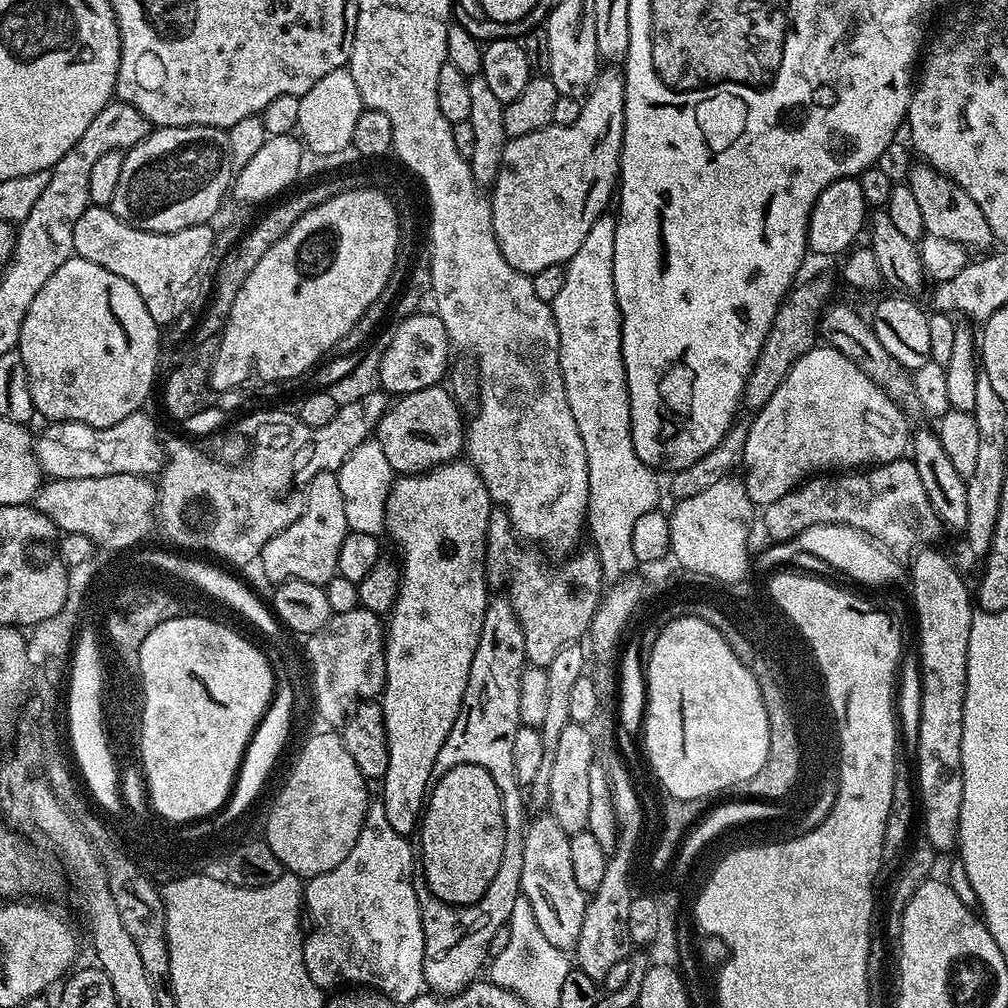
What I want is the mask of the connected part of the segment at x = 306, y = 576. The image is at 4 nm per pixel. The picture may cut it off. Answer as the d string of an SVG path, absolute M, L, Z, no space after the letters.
M319 472L304 492L304 509L286 530L274 534L260 552L258 567L272 579L301 580L325 585L337 575L338 550L349 534L346 522L346 502L342 502L342 486L336 472Z

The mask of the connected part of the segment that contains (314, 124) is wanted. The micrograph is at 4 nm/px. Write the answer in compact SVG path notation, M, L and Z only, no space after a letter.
M347 67L334 70L326 74L298 102L298 129L299 139L303 147L308 148L316 156L336 156L345 147L351 145L354 138L354 125L365 110L362 94L358 94L358 86L354 86L354 78Z

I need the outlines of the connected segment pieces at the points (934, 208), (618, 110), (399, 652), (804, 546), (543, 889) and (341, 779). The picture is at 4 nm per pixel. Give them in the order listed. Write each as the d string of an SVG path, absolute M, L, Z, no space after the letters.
M927 166L920 167L909 170L906 183L910 190L914 190L914 198L918 201L918 207L922 209L925 233L934 238L946 238L950 242L958 242L969 250L991 249L988 247L994 244L992 227L990 222L986 222L986 214L982 214L978 202L974 202L974 198L970 198L970 194L962 190L962 186L958 186L943 172Z
M601 71L592 89L583 97L578 119L570 126L547 124L534 134L513 136L504 145L502 163L496 175L495 184L490 188L492 225L494 234L506 262L514 270L531 274L546 270L546 266L567 265L578 246L590 234L590 226L599 216L609 211L608 203L613 203L620 175L620 151L624 145L624 78L619 71Z
M464 458L450 460L427 472L397 475L386 498L386 536L396 543L398 551L404 552L404 565L398 568L396 601L386 616L386 682L382 707L384 733L388 739L388 765L382 777L382 799L390 826L403 836L411 837L412 831L415 833L421 823L422 809L433 779L434 758L438 758L438 750L442 750L442 742L446 742L446 734L450 734L450 726L454 726L466 694L474 650L478 650L478 638L482 634L482 622L490 599L486 561L488 521L492 511L494 505L482 478L474 465Z
M819 523L808 526L796 539L799 551L814 554L828 563L833 571L840 571L854 581L866 586L900 584L907 581L908 570L899 560L892 558L877 541L874 541L864 529L848 524Z
M536 814L536 817L527 821L524 830L524 845L522 846L522 878L520 879L520 891L530 902L530 910L534 910L534 919L542 934L546 934L549 942L554 946L565 950L575 949L578 942L578 934L582 934L582 922L584 921L584 906L586 893L578 886L574 878L574 861L570 859L570 836L562 830L555 817L551 814Z
M324 731L328 732L320 732L305 742L268 816L266 839L270 850L289 873L301 878L334 870L354 850L370 803L369 781L350 758L350 750L335 731Z

